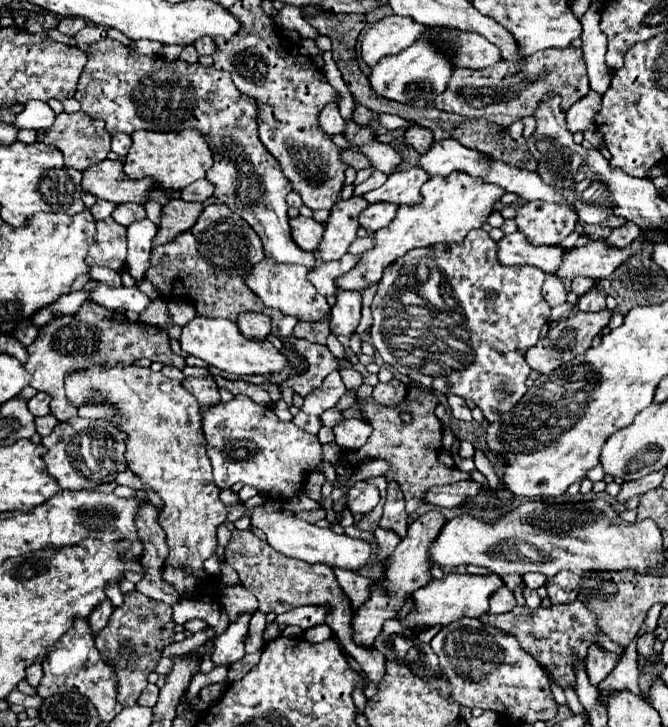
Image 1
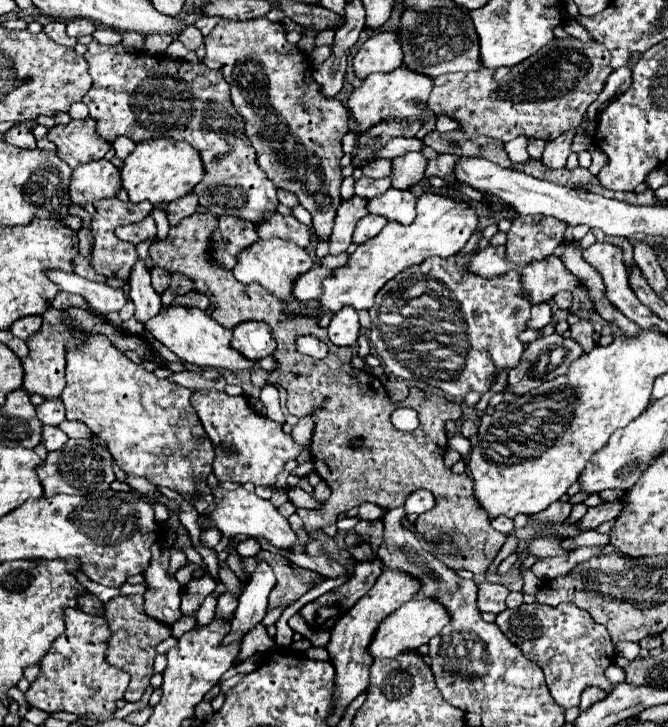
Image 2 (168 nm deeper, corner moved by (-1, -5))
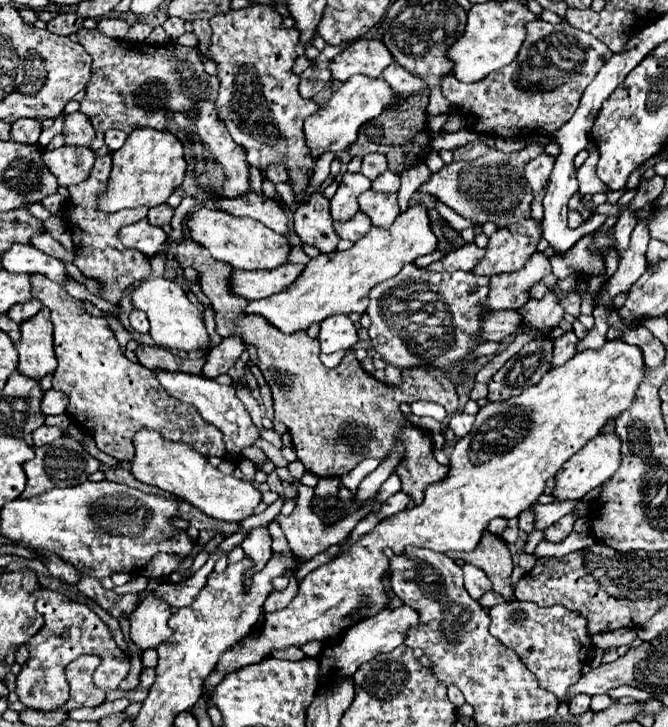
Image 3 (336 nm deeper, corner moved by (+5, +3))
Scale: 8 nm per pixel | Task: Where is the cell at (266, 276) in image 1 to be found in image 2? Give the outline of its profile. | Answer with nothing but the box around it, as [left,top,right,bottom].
[233,240,313,300]

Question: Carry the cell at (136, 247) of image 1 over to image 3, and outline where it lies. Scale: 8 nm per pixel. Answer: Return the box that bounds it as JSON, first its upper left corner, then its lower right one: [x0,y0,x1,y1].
[129,308,149,334]

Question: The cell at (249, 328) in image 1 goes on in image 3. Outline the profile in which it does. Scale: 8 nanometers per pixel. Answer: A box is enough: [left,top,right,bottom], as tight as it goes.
[203,334,247,378]

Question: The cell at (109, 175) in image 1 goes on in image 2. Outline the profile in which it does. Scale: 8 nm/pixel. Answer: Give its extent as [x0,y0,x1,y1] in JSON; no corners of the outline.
[69,158,121,204]

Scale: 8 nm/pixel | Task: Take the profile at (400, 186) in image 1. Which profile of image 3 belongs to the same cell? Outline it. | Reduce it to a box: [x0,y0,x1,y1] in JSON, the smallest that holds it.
[359,190,401,228]

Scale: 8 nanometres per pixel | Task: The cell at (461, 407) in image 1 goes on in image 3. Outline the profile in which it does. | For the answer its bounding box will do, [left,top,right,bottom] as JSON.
[449,412,475,438]

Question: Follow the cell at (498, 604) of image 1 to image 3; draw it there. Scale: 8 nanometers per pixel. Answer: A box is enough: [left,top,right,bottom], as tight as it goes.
[463,564,493,600]

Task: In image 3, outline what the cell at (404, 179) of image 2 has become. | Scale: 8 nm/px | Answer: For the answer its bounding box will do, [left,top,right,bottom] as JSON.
[399,162,431,212]

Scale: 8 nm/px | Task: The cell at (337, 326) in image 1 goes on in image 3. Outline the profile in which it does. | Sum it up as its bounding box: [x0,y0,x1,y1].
[319,314,359,354]

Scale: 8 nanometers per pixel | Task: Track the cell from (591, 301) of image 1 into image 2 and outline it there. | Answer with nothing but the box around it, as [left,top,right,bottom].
[569,318,595,354]

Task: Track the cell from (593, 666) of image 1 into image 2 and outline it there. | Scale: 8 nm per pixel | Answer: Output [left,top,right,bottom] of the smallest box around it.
[579,688,607,710]

